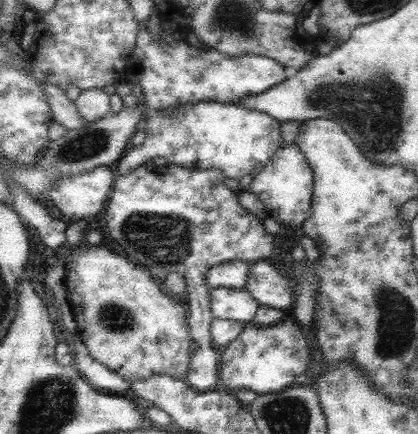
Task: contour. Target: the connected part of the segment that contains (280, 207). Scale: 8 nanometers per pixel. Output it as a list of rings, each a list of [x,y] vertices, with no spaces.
[[[283,145],[278,148],[266,166],[253,177],[248,190],[261,199],[268,217],[274,220],[280,219],[289,226],[302,226],[302,222],[310,217],[312,211],[314,175],[298,146]]]

